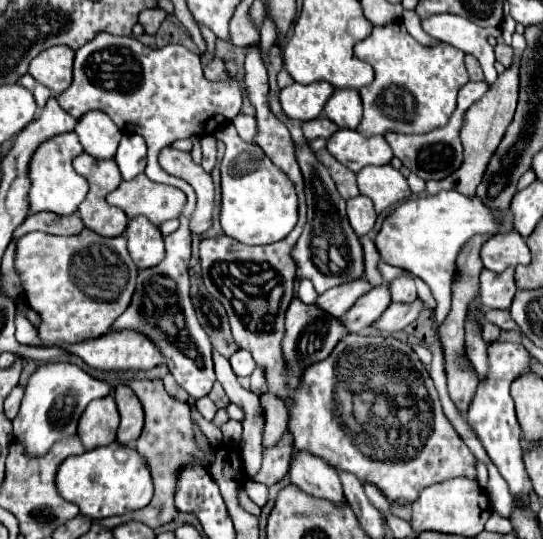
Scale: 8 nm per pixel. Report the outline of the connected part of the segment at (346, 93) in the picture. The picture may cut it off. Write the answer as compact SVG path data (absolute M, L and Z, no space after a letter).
M335 89L323 107L325 117L329 117L341 129L357 129L363 117L363 105L359 91L355 89Z

